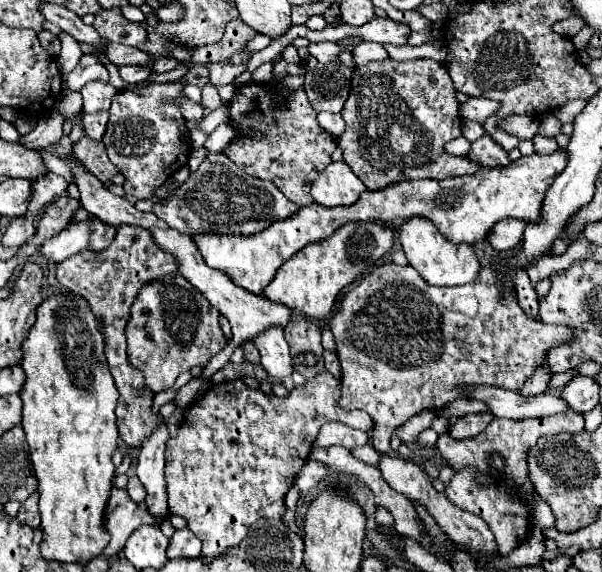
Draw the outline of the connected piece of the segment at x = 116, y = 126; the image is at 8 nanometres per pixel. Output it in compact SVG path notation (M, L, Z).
M192 67L180 80L122 89L112 99L110 121L102 141L106 145L110 161L126 177L126 193L134 195L136 199L150 199L154 189L158 189L168 177L172 177L180 167L188 163L192 147L190 133L180 107L172 103L172 99L176 99L182 93L184 83L202 89L208 83L208 69Z

